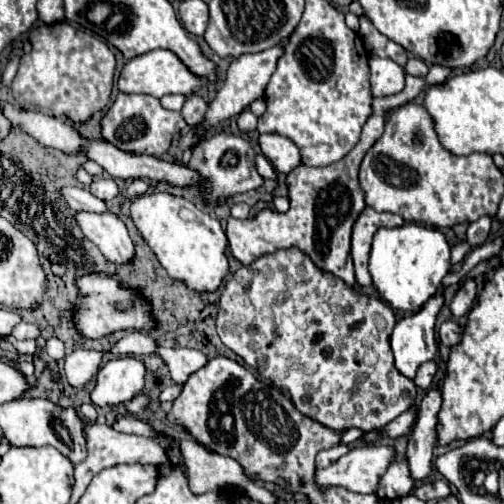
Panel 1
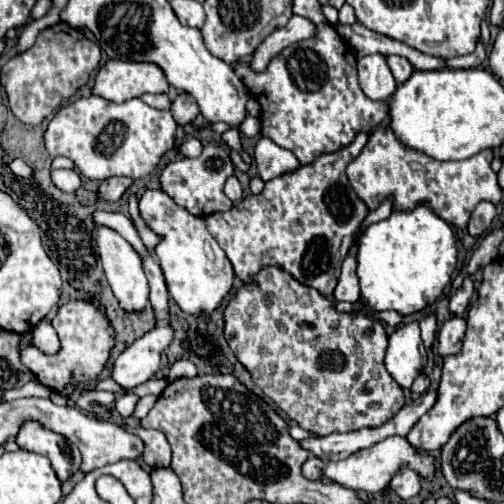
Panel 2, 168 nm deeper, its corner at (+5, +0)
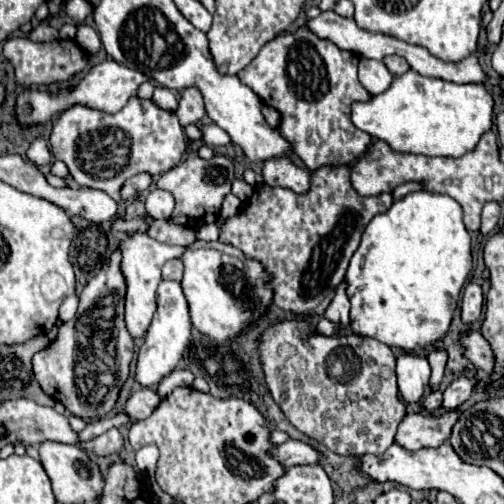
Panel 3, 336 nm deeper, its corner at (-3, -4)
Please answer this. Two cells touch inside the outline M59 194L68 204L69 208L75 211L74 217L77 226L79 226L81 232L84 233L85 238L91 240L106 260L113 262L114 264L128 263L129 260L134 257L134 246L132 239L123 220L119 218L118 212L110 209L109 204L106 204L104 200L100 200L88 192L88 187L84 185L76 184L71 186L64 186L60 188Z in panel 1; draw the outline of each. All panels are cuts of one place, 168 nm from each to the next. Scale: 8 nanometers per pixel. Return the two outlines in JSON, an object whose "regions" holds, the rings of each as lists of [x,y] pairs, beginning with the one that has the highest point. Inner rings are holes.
{"regions":[[[[76,184],[60,188],[59,194],[73,211],[106,212],[110,210],[109,204],[88,192],[88,187]]],[[[110,209],[106,212],[75,211],[77,226],[85,238],[91,240],[106,260],[114,264],[128,263],[134,257],[132,239],[118,212]]]]}

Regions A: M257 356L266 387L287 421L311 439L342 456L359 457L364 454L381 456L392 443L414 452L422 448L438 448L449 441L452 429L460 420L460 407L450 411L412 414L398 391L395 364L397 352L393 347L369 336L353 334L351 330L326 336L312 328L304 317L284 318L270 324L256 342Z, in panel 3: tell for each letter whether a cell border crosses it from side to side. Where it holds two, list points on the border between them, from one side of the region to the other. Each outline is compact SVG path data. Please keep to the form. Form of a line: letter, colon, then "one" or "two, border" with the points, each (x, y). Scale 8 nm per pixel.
A: two, border (409, 411), (399, 422), (393, 439), (394, 442)

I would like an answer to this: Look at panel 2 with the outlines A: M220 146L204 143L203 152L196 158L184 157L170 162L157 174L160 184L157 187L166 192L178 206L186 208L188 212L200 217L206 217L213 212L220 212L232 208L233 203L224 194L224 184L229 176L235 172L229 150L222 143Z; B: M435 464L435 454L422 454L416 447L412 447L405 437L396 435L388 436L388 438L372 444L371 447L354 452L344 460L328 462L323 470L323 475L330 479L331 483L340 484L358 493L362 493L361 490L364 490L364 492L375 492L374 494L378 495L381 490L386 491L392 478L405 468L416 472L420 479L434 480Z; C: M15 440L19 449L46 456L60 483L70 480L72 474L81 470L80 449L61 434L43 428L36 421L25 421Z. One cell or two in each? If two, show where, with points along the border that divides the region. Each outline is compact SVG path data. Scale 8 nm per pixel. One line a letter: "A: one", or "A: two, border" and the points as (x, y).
A: one
B: one
C: one

